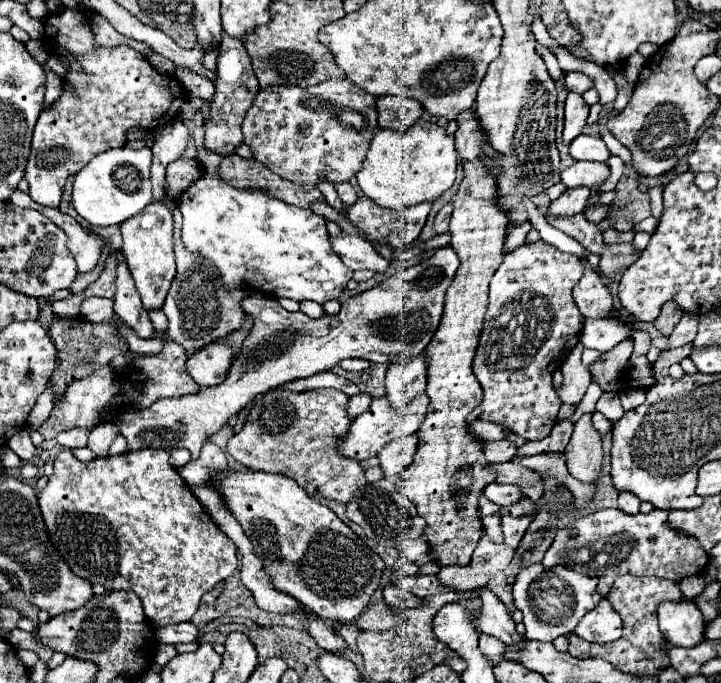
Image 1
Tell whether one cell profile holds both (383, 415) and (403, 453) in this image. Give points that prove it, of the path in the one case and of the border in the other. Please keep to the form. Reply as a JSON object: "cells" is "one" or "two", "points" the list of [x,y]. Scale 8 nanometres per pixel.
{"cells":"two","points":[[377,458],[377,455],[380,454],[380,452],[389,443],[392,443],[397,439],[410,437],[411,435],[416,434]]}

